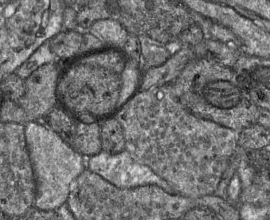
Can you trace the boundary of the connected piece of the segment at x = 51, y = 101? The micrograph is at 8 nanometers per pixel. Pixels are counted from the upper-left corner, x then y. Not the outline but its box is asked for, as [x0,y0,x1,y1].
[20,63,56,121]

